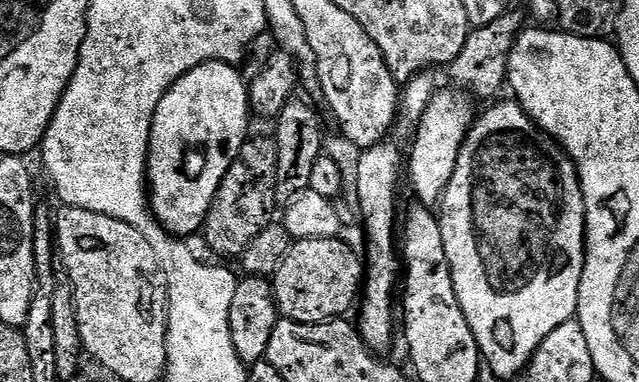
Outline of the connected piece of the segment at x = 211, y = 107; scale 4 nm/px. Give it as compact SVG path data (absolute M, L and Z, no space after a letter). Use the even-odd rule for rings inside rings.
M203 63L190 69L180 79L174 80L169 91L152 118L152 132L148 137L148 166L146 187L150 192L150 210L157 223L177 237L188 237L201 230L204 218L220 188L222 177L238 157L245 139L249 138L247 123L250 118L248 106L248 83L231 63Z

